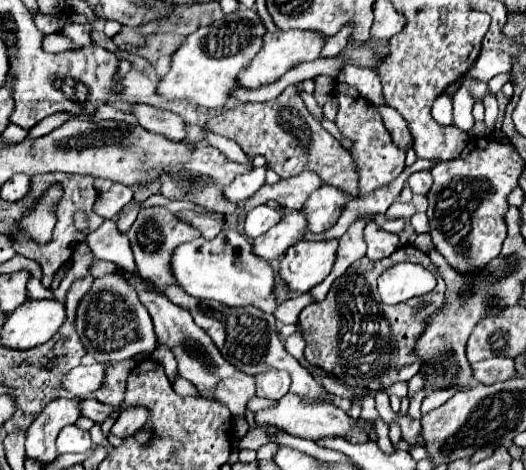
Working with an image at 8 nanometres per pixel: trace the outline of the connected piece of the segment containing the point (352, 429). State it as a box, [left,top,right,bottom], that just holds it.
[254,392,374,442]

